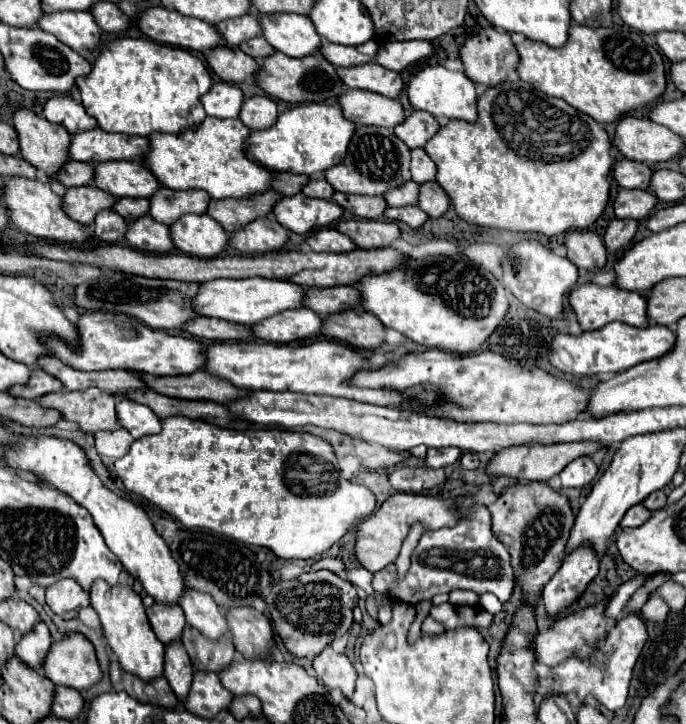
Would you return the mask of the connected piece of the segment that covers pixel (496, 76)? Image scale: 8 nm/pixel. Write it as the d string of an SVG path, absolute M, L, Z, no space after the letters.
M489 26L483 28L479 34L471 34L465 38L465 42L459 48L459 58L463 62L465 68L465 76L473 82L485 84L485 86L497 86L505 80L507 70L515 70L517 62L519 62L519 54L509 38L509 34L499 32L497 28Z

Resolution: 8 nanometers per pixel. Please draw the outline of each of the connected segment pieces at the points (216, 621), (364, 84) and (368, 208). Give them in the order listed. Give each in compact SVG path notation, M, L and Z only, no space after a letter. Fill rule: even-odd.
M185 586L183 588L183 600L179 600L179 606L183 608L187 622L191 626L195 626L207 638L217 640L217 638L227 634L225 616L211 596L195 592L193 588Z
M375 62L351 66L351 68L337 68L335 72L347 88L369 90L387 98L397 98L397 94L403 90L401 76Z
M335 192L331 200L337 202L343 210L359 218L379 218L387 208L387 202L381 196L347 196L347 194Z

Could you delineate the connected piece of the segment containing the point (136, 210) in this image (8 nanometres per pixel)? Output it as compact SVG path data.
M119 198L113 208L119 216L123 216L127 222L137 220L139 216L149 214L149 200L147 198Z

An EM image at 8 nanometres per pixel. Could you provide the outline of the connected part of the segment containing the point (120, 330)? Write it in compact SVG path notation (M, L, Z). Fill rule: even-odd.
M85 312L79 318L79 336L81 336L81 350L75 352L67 348L61 340L49 338L49 348L55 352L59 360L77 368L77 370L129 370L129 372L143 372L153 376L189 376L193 372L205 370L207 346L183 338L171 336L165 330L153 330L145 326L141 320L135 320L127 314L111 314L111 312Z

